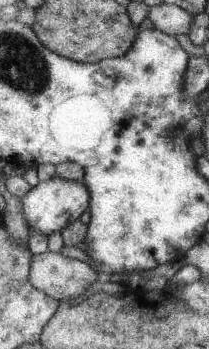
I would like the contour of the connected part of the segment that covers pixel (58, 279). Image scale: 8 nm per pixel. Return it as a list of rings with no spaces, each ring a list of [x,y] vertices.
[[[49,250],[33,255],[31,280],[37,288],[62,302],[81,296],[100,280],[89,263]]]

